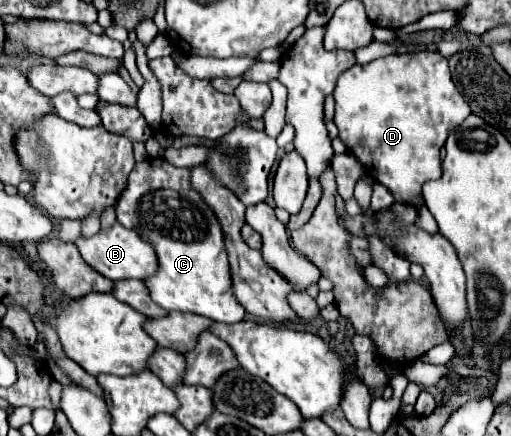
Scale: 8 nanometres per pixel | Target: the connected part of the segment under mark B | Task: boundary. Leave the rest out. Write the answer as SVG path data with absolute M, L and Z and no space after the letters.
M118 221L112 227L108 227L108 229L100 229L92 237L82 237L80 235L74 243L76 243L82 259L92 269L96 269L100 275L104 275L104 277L108 277L112 281L128 279L128 277L144 279L144 277L150 277L156 271L156 253L150 247L150 243L146 243L136 231L126 229Z

